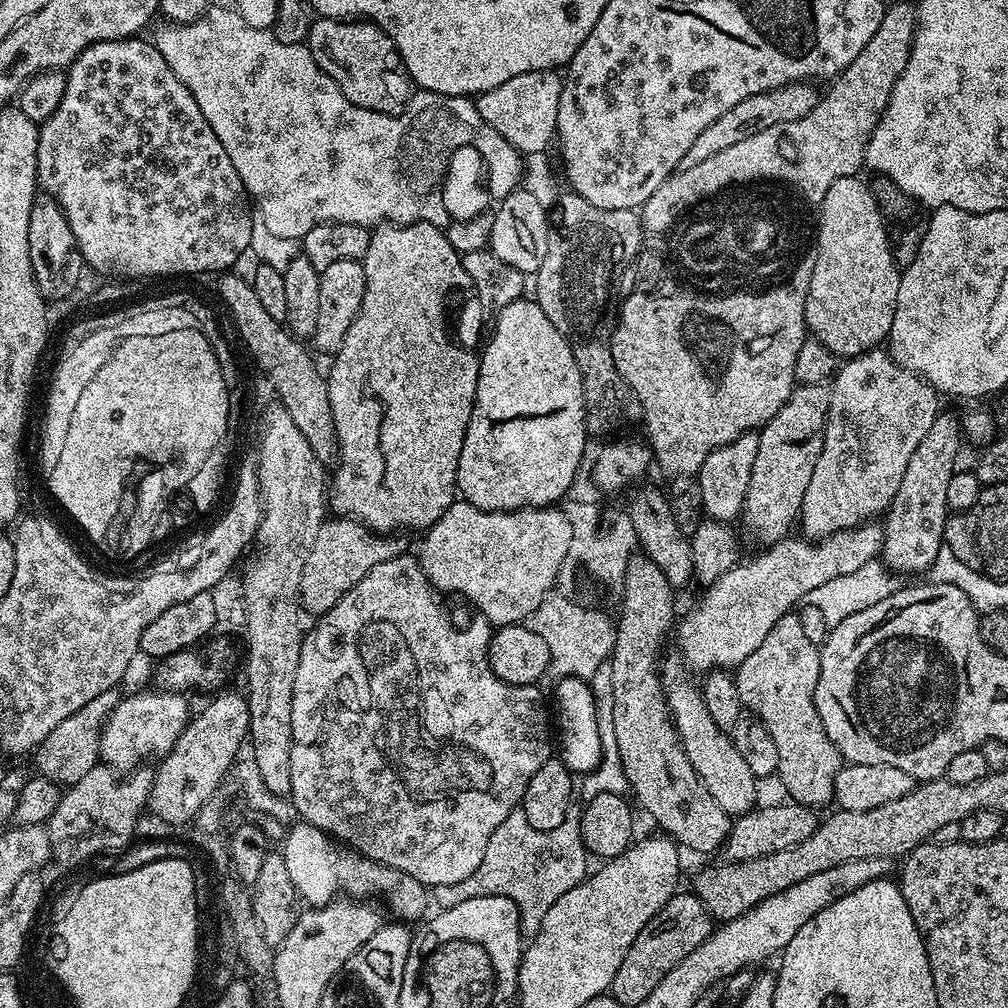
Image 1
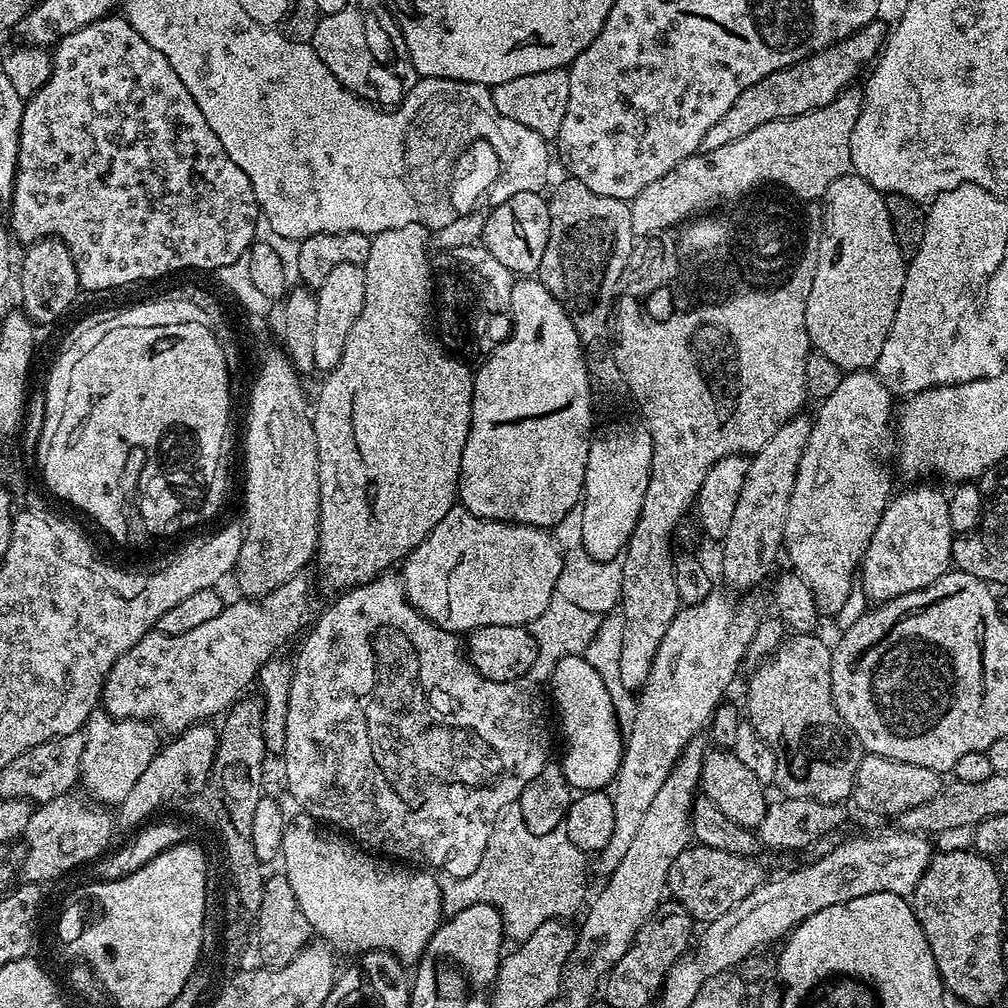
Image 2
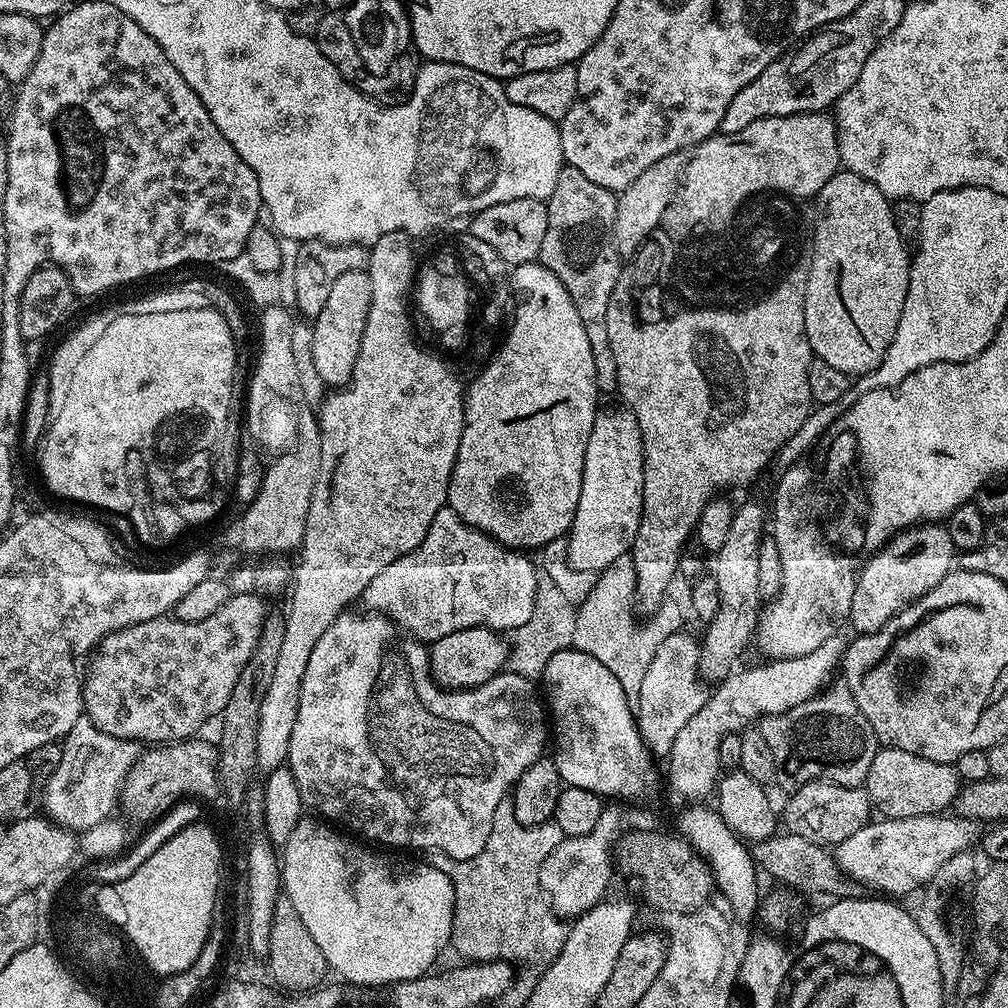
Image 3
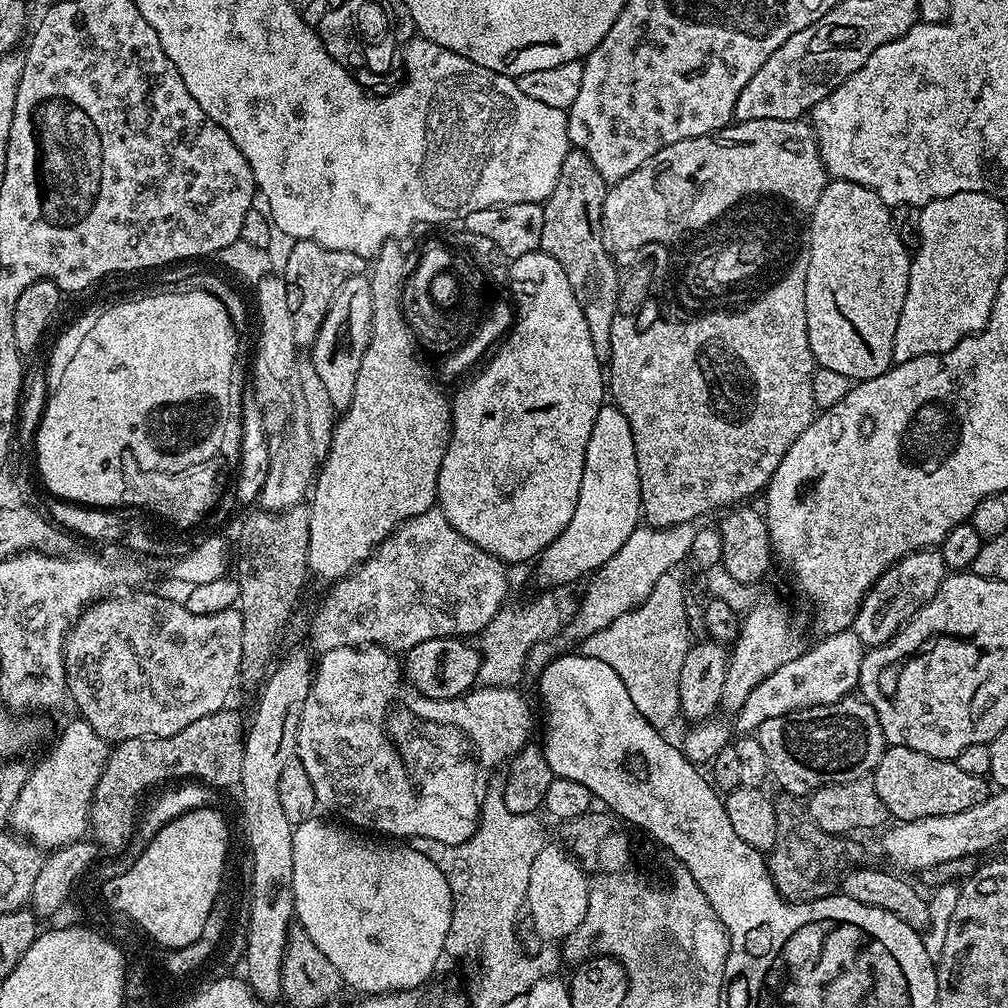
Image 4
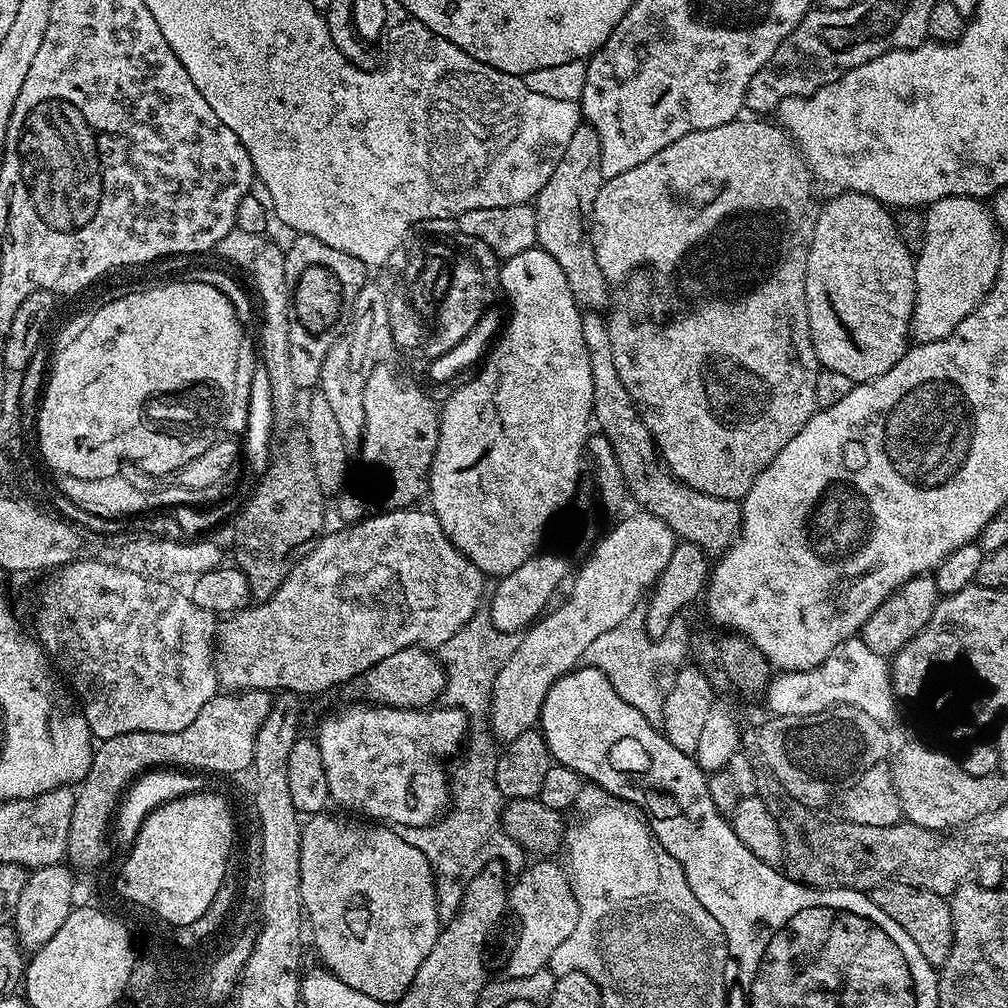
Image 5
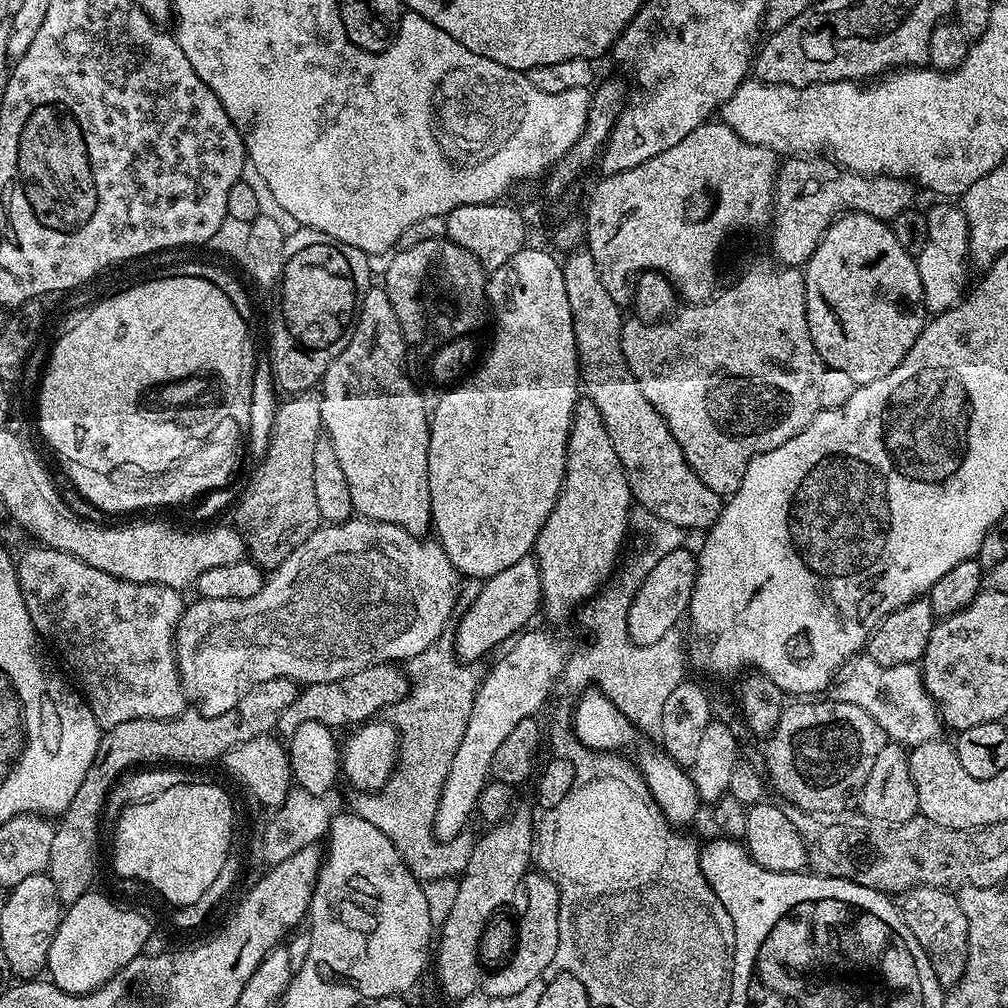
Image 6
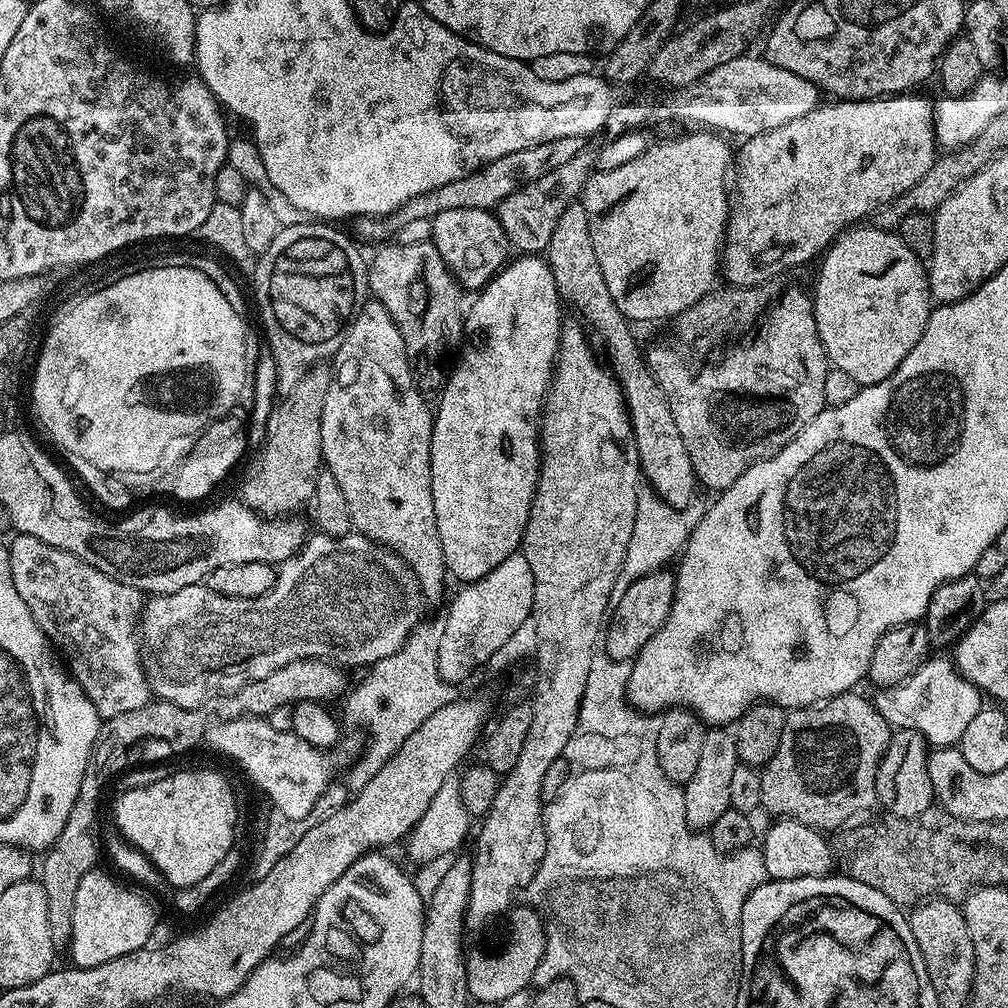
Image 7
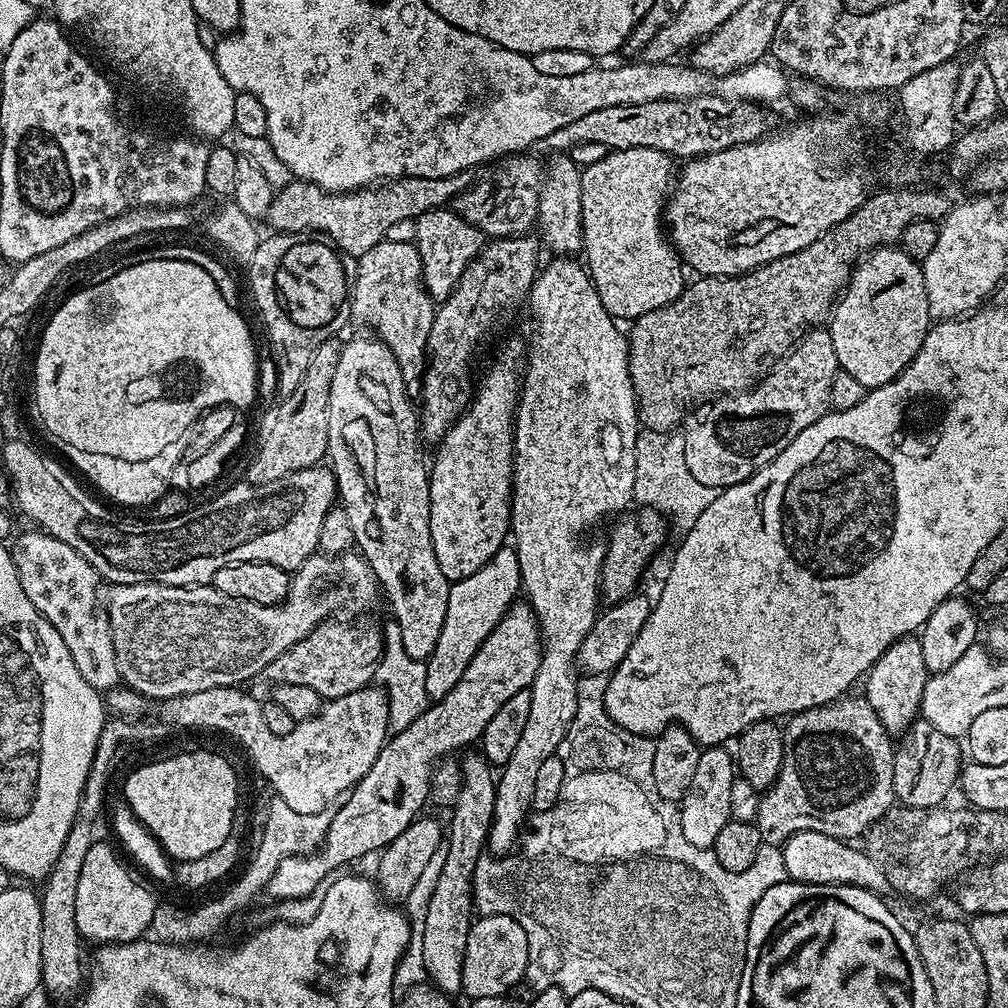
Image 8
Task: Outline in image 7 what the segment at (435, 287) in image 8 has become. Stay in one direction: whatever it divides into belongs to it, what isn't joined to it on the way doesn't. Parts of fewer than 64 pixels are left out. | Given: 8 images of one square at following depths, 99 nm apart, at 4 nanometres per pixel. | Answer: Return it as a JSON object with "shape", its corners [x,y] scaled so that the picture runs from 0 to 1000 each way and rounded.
{"shape":[[[482,206],[438,208],[429,215],[427,240],[438,252],[453,279],[461,287],[475,288],[504,261],[506,241],[495,213]]]}

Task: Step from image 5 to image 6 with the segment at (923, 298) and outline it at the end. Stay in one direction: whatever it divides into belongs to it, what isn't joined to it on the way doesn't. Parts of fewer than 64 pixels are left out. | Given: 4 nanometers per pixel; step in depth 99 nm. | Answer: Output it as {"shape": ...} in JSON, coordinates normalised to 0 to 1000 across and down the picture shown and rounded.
{"shape":[[[933,200],[920,207],[921,235],[917,245],[912,247],[909,263],[915,276],[917,305],[922,311],[937,310],[951,302],[957,293],[956,281],[960,278],[962,255],[960,252],[960,221],[955,209],[947,201]]]}

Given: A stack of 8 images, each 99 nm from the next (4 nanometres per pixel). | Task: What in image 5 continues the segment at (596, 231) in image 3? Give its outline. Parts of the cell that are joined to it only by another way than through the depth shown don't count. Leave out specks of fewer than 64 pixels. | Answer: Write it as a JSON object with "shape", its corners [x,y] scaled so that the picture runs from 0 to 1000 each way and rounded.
{"shape":[[[576,121],[565,136],[558,157],[554,157],[554,165],[550,165],[546,181],[538,185],[530,199],[534,220],[534,245],[542,252],[546,252],[546,256],[550,256],[554,264],[558,264],[558,272],[562,272],[562,280],[565,280],[565,288],[572,302],[590,304],[595,308],[599,308],[603,302],[605,279],[594,267],[593,258],[590,256],[585,219],[589,208],[589,196],[593,196],[593,188],[599,180],[597,141],[593,141],[593,133],[582,121]]]}

